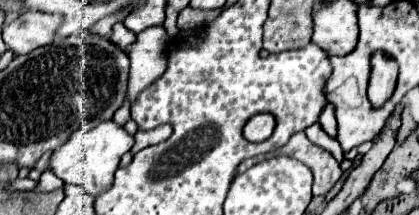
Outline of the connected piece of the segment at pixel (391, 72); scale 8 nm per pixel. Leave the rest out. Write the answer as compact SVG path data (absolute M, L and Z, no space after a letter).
M380 52L372 56L367 95L374 106L382 106L392 96L397 76L398 66L392 58Z

